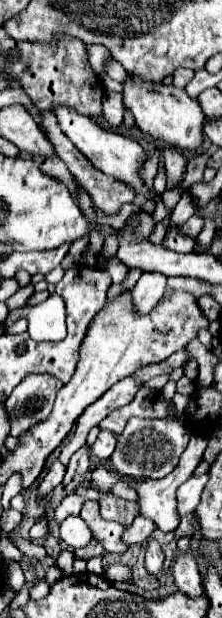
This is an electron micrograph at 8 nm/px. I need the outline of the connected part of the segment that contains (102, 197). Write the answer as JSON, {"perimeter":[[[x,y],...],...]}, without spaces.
{"perimeter":[[[43,112],[43,122],[45,122],[45,130],[47,130],[49,140],[55,144],[57,156],[67,164],[69,172],[71,172],[71,174],[75,176],[75,180],[89,192],[89,196],[93,198],[93,204],[95,204],[99,210],[103,210],[103,214],[117,214],[123,204],[131,204],[131,202],[137,200],[137,194],[135,194],[135,190],[133,190],[129,184],[125,184],[125,182],[121,182],[121,180],[117,180],[117,178],[111,178],[111,176],[99,172],[99,170],[95,170],[95,168],[91,166],[91,162],[71,144],[71,140],[67,140],[67,136],[63,136],[63,132],[59,132],[57,120],[55,120],[55,116],[51,116],[51,112]]]}

